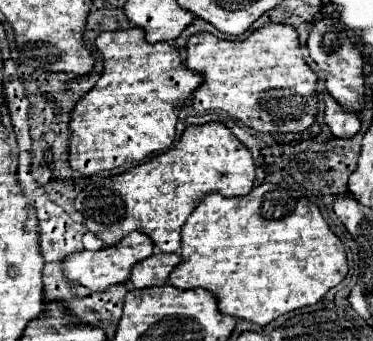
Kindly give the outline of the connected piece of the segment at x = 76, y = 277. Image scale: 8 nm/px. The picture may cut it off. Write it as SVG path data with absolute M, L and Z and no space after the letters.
M131 232L127 234L121 242L117 242L115 246L107 246L103 250L81 250L81 252L73 252L69 256L65 256L61 260L61 268L63 268L63 274L71 280L71 282L77 282L93 292L99 292L99 290L105 290L113 284L121 284L121 282L127 282L129 278L129 270L135 262L147 258L153 254L153 242L149 242L149 236L145 234L139 234L139 232Z

